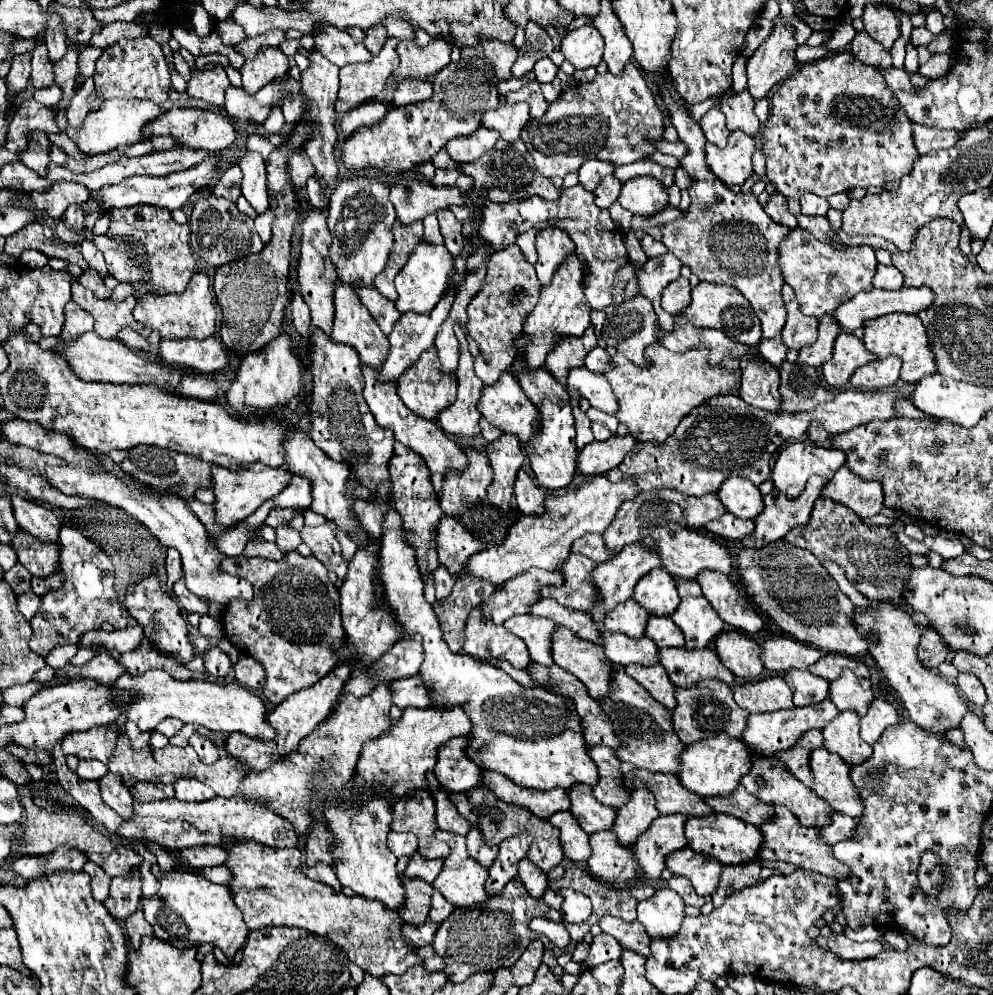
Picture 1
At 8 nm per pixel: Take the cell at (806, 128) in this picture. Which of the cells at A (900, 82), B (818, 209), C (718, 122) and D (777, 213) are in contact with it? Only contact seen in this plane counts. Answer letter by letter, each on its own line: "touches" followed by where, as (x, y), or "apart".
A: touches (886, 81)
B: touches (813, 193)
C: apart
D: touches (783, 195)

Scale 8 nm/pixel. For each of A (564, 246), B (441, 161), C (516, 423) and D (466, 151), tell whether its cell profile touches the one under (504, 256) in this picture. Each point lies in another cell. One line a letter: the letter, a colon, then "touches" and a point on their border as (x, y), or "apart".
A: touches (536, 276)
B: apart
C: touches (497, 379)
D: apart

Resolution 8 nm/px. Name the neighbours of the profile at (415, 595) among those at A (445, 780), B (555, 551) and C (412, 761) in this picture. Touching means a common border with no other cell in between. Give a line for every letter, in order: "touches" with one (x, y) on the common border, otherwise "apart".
A: touches (470, 756)
B: apart
C: touches (463, 710)

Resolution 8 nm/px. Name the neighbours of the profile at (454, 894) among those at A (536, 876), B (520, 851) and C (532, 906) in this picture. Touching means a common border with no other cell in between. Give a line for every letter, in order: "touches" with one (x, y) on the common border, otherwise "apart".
A: apart
B: touches (485, 883)
C: touches (472, 904)

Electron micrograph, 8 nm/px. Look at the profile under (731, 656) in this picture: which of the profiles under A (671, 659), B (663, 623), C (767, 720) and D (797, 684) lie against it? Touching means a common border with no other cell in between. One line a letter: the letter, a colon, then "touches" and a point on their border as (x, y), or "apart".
A: touches (724, 665)
B: apart
C: apart
D: apart

